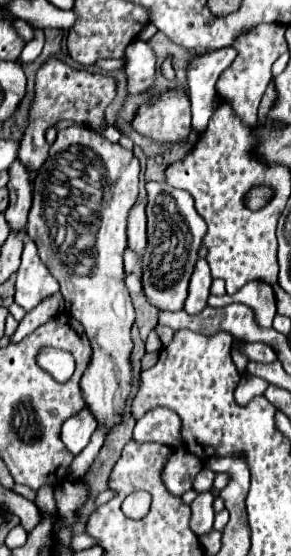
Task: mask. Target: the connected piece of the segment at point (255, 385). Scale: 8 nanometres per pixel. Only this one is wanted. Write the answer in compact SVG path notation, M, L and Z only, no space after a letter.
M243 373L237 389L235 389L235 399L239 405L245 405L249 399L253 399L255 395L263 395L265 389L269 387L269 383L265 379L257 379L253 375Z

